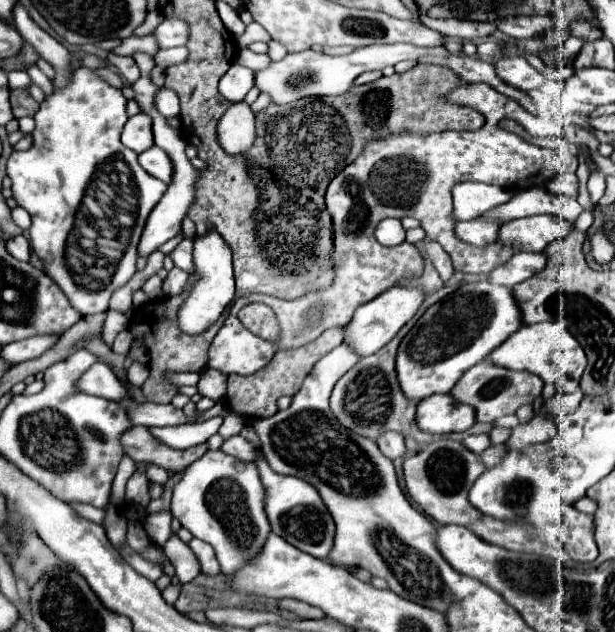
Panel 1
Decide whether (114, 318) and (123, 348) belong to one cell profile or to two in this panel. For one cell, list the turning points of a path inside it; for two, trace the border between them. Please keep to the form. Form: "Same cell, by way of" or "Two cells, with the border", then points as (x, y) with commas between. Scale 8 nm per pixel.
Two cells, with the border (111, 349), (117, 335), (121, 331), (129, 329)

